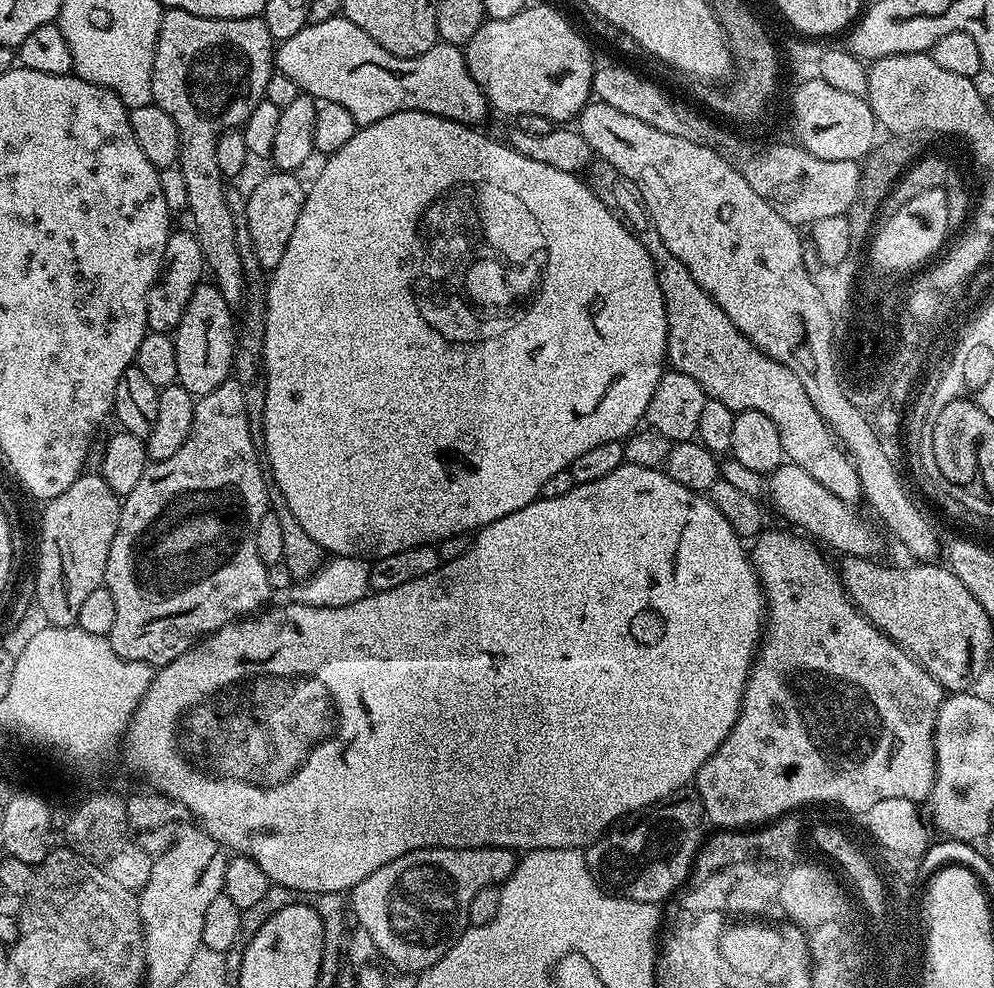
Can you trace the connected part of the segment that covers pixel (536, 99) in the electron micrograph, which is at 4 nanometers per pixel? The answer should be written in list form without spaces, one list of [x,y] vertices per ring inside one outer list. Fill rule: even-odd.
[[[535,4],[523,8],[514,14],[514,18],[485,19],[478,34],[474,34],[466,45],[468,69],[495,111],[497,108],[512,118],[519,118],[522,114],[542,114],[542,118],[550,118],[553,122],[572,122],[593,99],[592,52],[587,42],[576,33],[575,26],[558,9],[548,4]]]

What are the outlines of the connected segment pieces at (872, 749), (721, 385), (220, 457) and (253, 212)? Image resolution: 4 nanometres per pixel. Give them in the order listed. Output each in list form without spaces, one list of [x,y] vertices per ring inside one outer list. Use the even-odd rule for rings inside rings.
[[[769,527],[767,530],[760,533],[755,537],[753,548],[750,548],[750,559],[752,567],[756,570],[756,576],[760,580],[760,587],[764,590],[764,598],[766,601],[766,623],[762,633],[762,639],[758,645],[758,651],[754,657],[751,672],[748,673],[748,681],[746,682],[746,690],[744,697],[740,703],[740,713],[734,722],[734,726],[730,730],[730,734],[722,742],[722,746],[718,746],[718,750],[714,750],[714,754],[706,760],[703,766],[696,771],[696,779],[694,781],[694,790],[702,798],[702,806],[704,807],[705,817],[709,821],[712,820],[717,825],[715,826],[720,830],[748,830],[753,826],[764,826],[769,822],[789,813],[794,808],[801,806],[817,806],[816,804],[837,804],[840,808],[845,808],[848,812],[860,812],[860,814],[867,814],[870,806],[875,806],[876,803],[882,802],[885,798],[910,798],[917,802],[924,802],[931,797],[932,787],[936,781],[936,715],[940,709],[940,703],[946,699],[944,688],[934,677],[920,665],[904,648],[899,648],[896,643],[889,638],[882,630],[878,630],[878,626],[874,626],[864,617],[859,610],[852,605],[852,600],[848,597],[848,592],[842,586],[840,581],[840,573],[837,565],[832,564],[823,556],[821,545],[813,542],[807,535],[797,534],[795,531],[787,530],[788,532],[779,532],[778,529]]]
[[[599,158],[593,159],[588,165],[586,183],[598,202],[609,208],[642,242],[642,246],[646,246],[654,262],[658,286],[662,290],[662,302],[666,306],[667,363],[677,372],[690,374],[690,378],[702,386],[707,399],[730,406],[732,412],[758,410],[766,414],[766,418],[778,426],[778,438],[782,438],[782,450],[787,463],[806,470],[814,482],[826,486],[826,490],[842,498],[842,502],[859,505],[862,493],[858,470],[822,414],[814,410],[814,402],[810,402],[802,382],[798,382],[798,374],[750,343],[738,326],[726,318],[722,306],[718,306],[718,302],[714,302],[714,298],[706,294],[698,282],[694,282],[694,274],[690,274],[684,263],[670,254],[666,242],[662,242],[662,234],[658,234],[654,226],[648,207],[644,205],[642,190],[638,190],[638,186],[626,178],[622,170]]]
[[[233,378],[223,380],[210,394],[199,397],[194,406],[194,422],[190,425],[190,434],[186,434],[186,442],[174,453],[171,458],[157,460],[149,463],[142,474],[138,486],[130,490],[128,496],[123,497],[120,505],[120,521],[118,530],[114,534],[114,542],[110,542],[110,558],[106,558],[106,574],[104,584],[114,594],[114,630],[110,630],[108,641],[122,659],[130,662],[146,662],[153,666],[163,666],[174,662],[192,645],[203,640],[212,632],[217,632],[222,626],[234,623],[235,620],[251,617],[261,611],[269,603],[268,596],[273,595],[272,587],[268,581],[268,565],[262,562],[258,554],[256,531],[258,522],[269,512],[266,484],[262,480],[262,471],[259,470],[259,458],[255,453],[254,444],[250,436],[250,424],[247,422],[245,395],[242,387]]]
[[[272,170],[246,196],[246,215],[254,242],[254,253],[266,270],[276,268],[278,262],[282,262],[282,254],[286,254],[286,246],[290,246],[290,234],[294,234],[294,226],[298,223],[298,214],[302,214],[306,188],[305,185],[300,185],[296,176],[299,175],[288,170]]]

